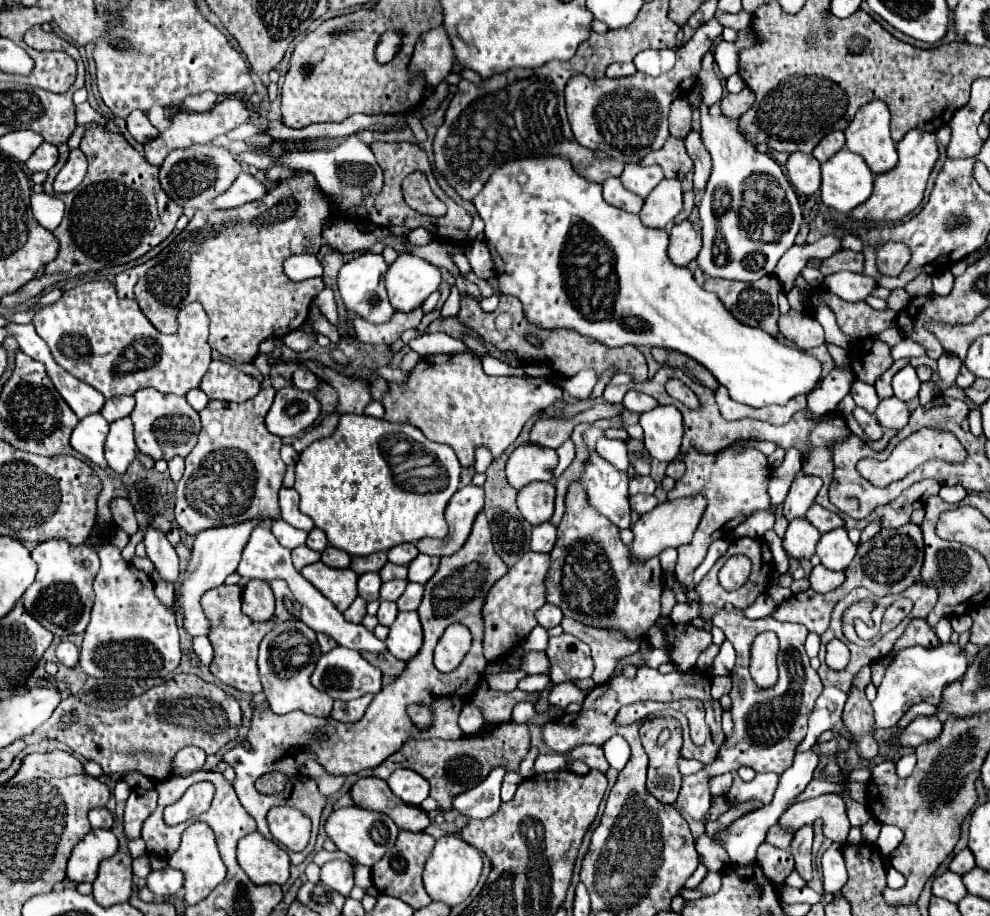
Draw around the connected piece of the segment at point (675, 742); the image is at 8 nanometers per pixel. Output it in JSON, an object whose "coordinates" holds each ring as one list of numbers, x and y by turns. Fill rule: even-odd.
{"coordinates":[[656,716,656,718,648,718,642,722,640,726,640,738,644,738,644,748,650,756,650,766,648,766,648,780,646,780,646,788,648,792,660,800,662,804,672,804,676,802,676,796,680,792,680,782,682,776,678,772,678,760,680,760,680,746,682,746,682,728,680,722,672,716],[660,726,668,726,670,730,670,740,666,744,658,744,658,736,660,736]]}

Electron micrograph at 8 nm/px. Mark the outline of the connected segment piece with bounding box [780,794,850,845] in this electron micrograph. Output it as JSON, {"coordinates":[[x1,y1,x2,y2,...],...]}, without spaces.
{"coordinates":[[824,794,806,802,794,804,790,810,786,810,780,818,780,824,784,828,802,828,804,824,814,824,816,820,822,820,824,832,829,830,829,839,840,845,847,841,850,832,850,822,846,816,844,800,834,794]]}

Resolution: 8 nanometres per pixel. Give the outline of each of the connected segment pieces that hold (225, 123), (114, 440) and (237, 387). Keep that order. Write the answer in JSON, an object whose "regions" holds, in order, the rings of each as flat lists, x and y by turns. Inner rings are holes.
{"regions":[[[226,98,222,102,218,102,212,110,208,112,178,112,176,116,172,116,170,126,166,130,162,130,152,142,148,142,144,146,146,150,146,160,154,166,160,166,164,162,164,156,176,148,188,148,192,144,210,144,216,136,226,134,234,128,238,128,240,124,246,124,250,120,250,110,244,106,242,100,238,98]],[[122,418,110,424,110,432,104,446,104,456,108,466,116,474,124,474,130,462,136,458,136,442,132,432,132,420]],[[212,360,206,376,202,378,200,390,206,392,210,400,228,400,228,402,246,402,256,392,260,392,260,382,234,364]]]}

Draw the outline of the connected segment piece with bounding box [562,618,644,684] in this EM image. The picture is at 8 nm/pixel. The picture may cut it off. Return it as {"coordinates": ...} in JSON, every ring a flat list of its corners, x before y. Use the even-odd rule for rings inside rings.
{"coordinates":[[570,618,562,620,562,628,564,628,564,632,580,638,582,642,586,642,590,646,592,660,598,668,596,684,608,682,618,658,638,652,640,644,644,642,644,636,626,640,626,636,622,636,622,632,618,632,614,628,610,628,610,630,608,628,606,630,604,628,590,628,590,626,578,624,576,620,570,620]]}

